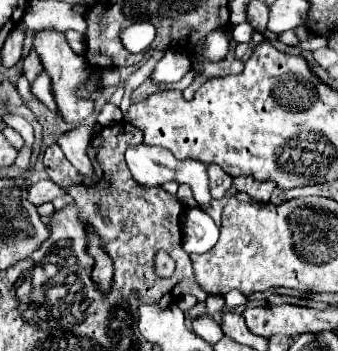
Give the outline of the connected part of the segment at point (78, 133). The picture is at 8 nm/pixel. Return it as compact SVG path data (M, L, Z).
M78 125L72 131L66 131L64 135L58 137L58 145L64 151L64 155L70 159L70 163L82 173L82 175L90 175L92 177L92 169L90 169L90 159L88 159L88 145L92 139L92 125Z

